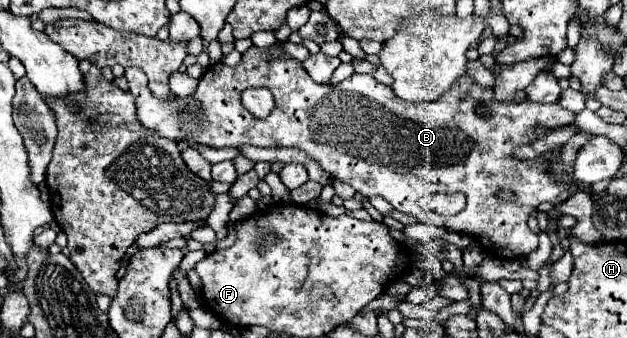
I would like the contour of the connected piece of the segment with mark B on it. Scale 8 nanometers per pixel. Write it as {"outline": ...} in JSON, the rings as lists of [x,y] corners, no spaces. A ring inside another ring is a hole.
{"outline":[[[276,42],[268,48],[252,46],[242,54],[238,66],[230,68],[222,62],[212,64],[206,72],[198,78],[198,86],[192,96],[186,98],[172,98],[158,100],[150,88],[146,74],[140,68],[126,68],[126,80],[130,86],[130,94],[136,100],[136,116],[144,128],[158,132],[158,136],[174,140],[174,142],[188,142],[188,146],[204,144],[210,148],[226,148],[226,146],[262,146],[262,148],[298,148],[312,160],[316,160],[332,178],[350,184],[356,192],[364,198],[380,196],[388,200],[396,210],[416,216],[420,222],[444,226],[452,232],[464,232],[476,238],[490,254],[498,258],[522,258],[538,248],[538,236],[530,232],[528,218],[534,210],[534,204],[542,202],[562,202],[568,198],[568,190],[564,184],[552,180],[550,164],[542,160],[518,160],[514,156],[516,146],[531,145],[537,136],[534,132],[536,124],[544,126],[562,126],[574,120],[574,112],[564,110],[560,104],[540,104],[540,112],[536,110],[538,104],[526,102],[496,102],[494,90],[478,86],[468,76],[460,78],[454,88],[440,96],[436,102],[422,102],[410,104],[398,100],[392,88],[376,82],[368,74],[352,74],[340,84],[318,84],[306,76],[300,60],[290,58],[284,52],[284,42]],[[264,86],[272,92],[276,106],[268,118],[258,120],[254,118],[240,102],[240,92],[246,88]],[[484,106],[490,114],[480,116],[476,108]],[[502,190],[512,192],[512,202],[500,202],[498,194]],[[462,192],[466,196],[466,208],[460,214],[450,214],[444,218],[428,208],[430,196],[434,194],[456,194]]]}

